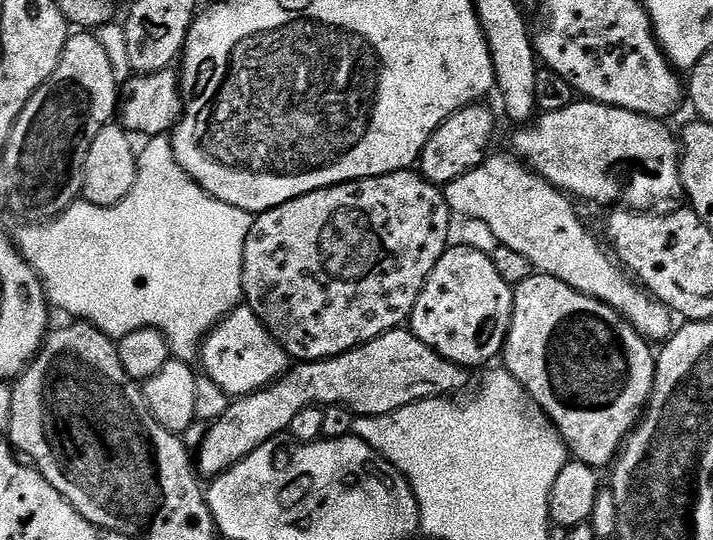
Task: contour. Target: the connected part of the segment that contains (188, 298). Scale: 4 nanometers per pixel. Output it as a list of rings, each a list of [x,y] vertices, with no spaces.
[[[171,135],[153,136],[145,144],[148,145],[144,149],[141,147],[138,152],[136,181],[130,190],[130,194],[126,194],[126,198],[122,198],[122,202],[118,202],[109,208],[103,208],[102,206],[94,206],[81,198],[68,207],[63,214],[54,217],[52,220],[24,222],[28,224],[22,225],[17,230],[16,236],[14,232],[14,243],[24,256],[26,263],[36,272],[36,277],[42,282],[44,293],[48,296],[48,303],[53,309],[61,308],[62,311],[69,312],[72,315],[69,317],[79,318],[81,321],[93,324],[95,328],[102,330],[113,338],[125,336],[142,328],[156,328],[167,338],[175,359],[192,362],[199,357],[204,337],[224,317],[229,316],[244,299],[242,262],[244,261],[246,238],[250,234],[250,226],[254,216],[251,212],[243,212],[218,198],[214,198],[209,192],[202,190],[202,186],[195,184],[186,174],[186,170],[182,170],[182,166],[178,162]]]

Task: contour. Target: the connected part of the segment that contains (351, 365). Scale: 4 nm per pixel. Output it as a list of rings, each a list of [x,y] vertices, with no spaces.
[[[407,327],[391,328],[386,334],[374,338],[370,342],[351,348],[329,360],[310,360],[297,363],[289,367],[280,379],[269,384],[268,387],[252,392],[249,396],[233,399],[228,405],[226,414],[222,418],[211,421],[207,425],[208,433],[200,440],[200,456],[198,452],[198,472],[201,477],[211,478],[219,476],[230,466],[249,456],[254,450],[270,438],[288,432],[290,422],[299,411],[311,406],[331,406],[341,404],[350,409],[356,416],[381,416],[390,414],[407,404],[413,404],[419,400],[431,400],[433,398],[452,398],[468,384],[469,369],[461,364],[450,362],[442,358],[426,342],[422,342]]]

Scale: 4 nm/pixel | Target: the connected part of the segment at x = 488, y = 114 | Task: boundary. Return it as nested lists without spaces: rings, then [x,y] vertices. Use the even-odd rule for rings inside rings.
[[[477,102],[459,108],[453,116],[446,118],[446,122],[442,122],[442,126],[438,126],[438,130],[434,130],[418,161],[421,176],[432,184],[443,186],[454,182],[454,178],[462,178],[462,174],[474,170],[485,160],[489,151],[487,148],[492,144],[492,135],[496,132],[496,116],[486,105]]]

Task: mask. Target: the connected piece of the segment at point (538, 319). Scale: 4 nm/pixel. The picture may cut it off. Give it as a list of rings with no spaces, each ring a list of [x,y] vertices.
[[[533,274],[526,282],[515,285],[512,321],[504,343],[502,364],[522,385],[532,403],[552,421],[552,427],[564,439],[569,453],[591,468],[604,470],[615,461],[629,432],[648,407],[656,377],[656,356],[652,348],[653,345],[610,306],[566,286],[566,282],[558,282],[558,278]]]

